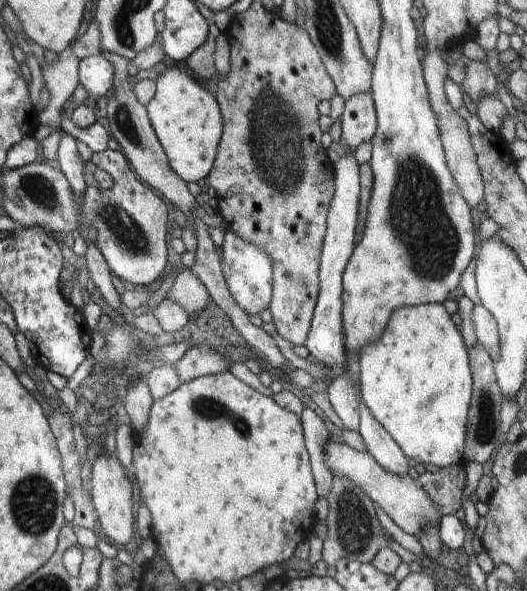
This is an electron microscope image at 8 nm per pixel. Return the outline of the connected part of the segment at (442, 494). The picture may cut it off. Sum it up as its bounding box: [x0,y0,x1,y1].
[417,465,466,516]

